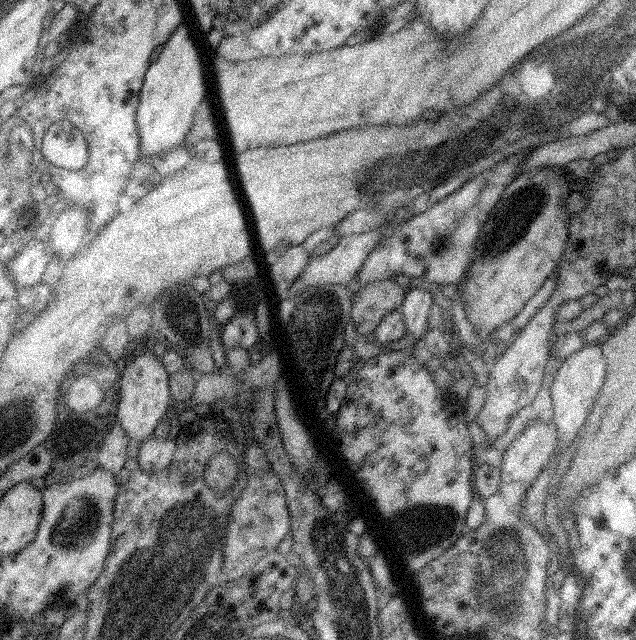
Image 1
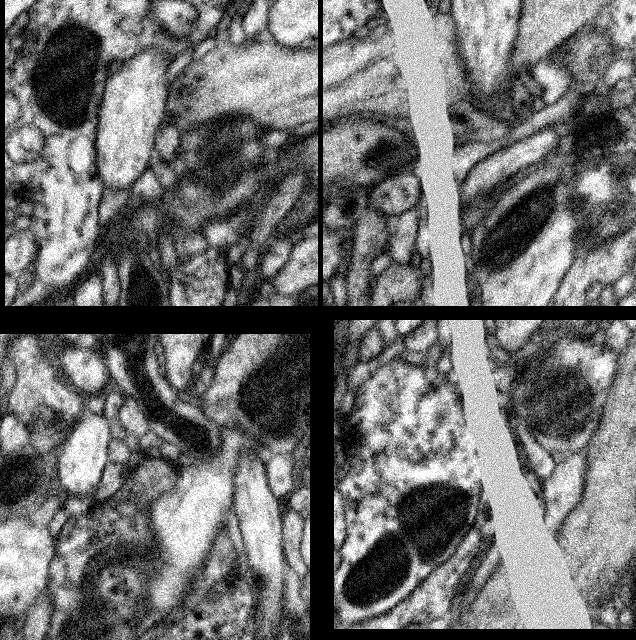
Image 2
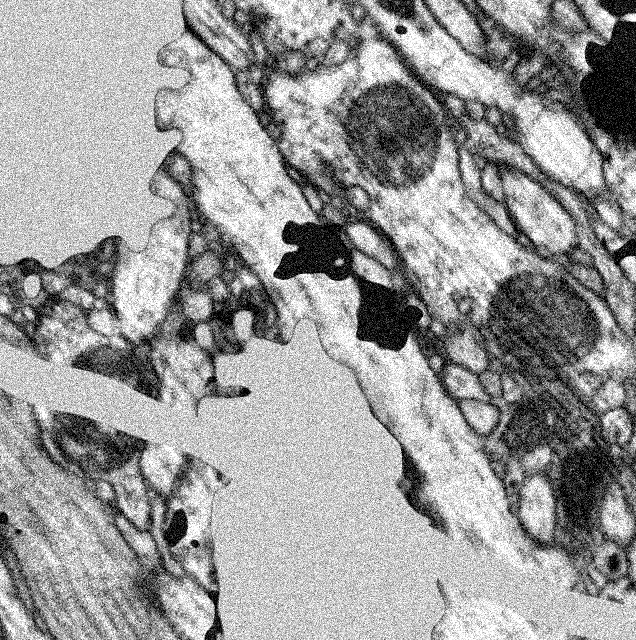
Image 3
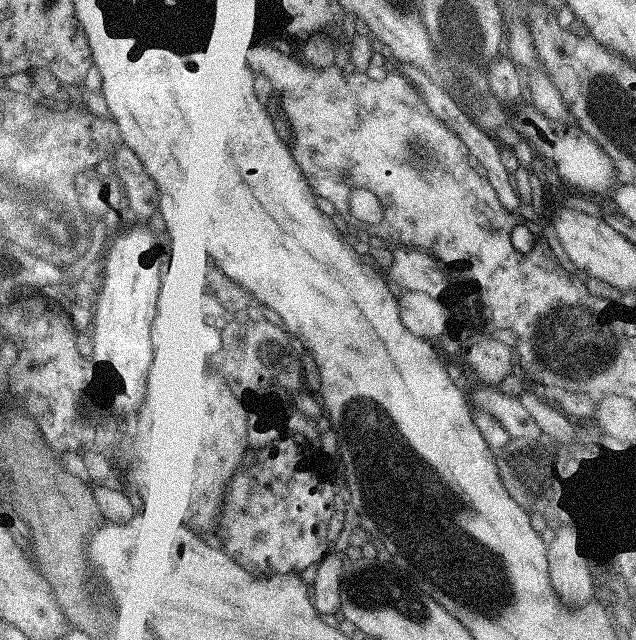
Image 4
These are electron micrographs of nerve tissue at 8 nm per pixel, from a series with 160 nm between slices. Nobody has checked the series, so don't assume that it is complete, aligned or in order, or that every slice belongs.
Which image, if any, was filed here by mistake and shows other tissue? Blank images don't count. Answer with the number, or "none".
none

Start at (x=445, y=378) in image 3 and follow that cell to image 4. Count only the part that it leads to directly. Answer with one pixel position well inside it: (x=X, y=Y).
(x=505, y=411)

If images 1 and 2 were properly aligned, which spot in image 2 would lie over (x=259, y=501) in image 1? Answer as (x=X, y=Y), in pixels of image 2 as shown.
(x=214, y=527)

